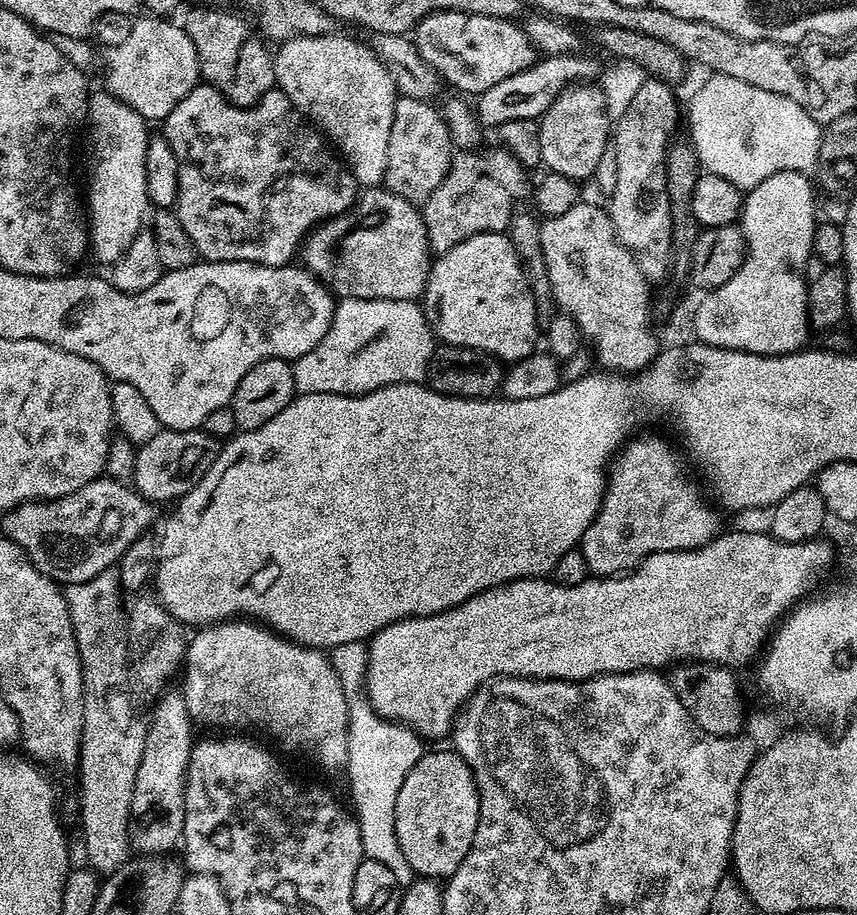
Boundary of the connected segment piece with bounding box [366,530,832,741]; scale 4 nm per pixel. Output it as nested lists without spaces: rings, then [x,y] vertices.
[[[721,531],[708,544],[692,548],[688,552],[655,552],[650,554],[635,570],[619,576],[596,576],[578,585],[562,585],[552,578],[533,578],[530,580],[512,580],[508,584],[499,584],[479,592],[453,608],[442,610],[429,616],[408,616],[405,620],[394,622],[376,633],[368,644],[368,674],[366,677],[366,698],[374,706],[379,716],[397,724],[413,728],[417,736],[436,740],[451,733],[456,717],[468,699],[490,680],[502,676],[526,676],[534,680],[591,680],[594,676],[609,676],[612,672],[642,672],[645,670],[664,670],[681,662],[703,660],[709,664],[737,666],[748,664],[765,651],[770,637],[776,631],[781,620],[790,609],[799,604],[817,587],[816,583],[824,576],[824,571],[832,564],[832,548],[824,538],[804,542],[782,542],[776,540],[767,531],[764,532],[728,532]]]

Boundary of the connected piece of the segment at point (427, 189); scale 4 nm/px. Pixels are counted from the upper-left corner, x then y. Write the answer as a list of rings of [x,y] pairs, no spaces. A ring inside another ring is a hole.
[[[400,96],[394,106],[394,118],[390,126],[383,187],[417,206],[423,205],[430,194],[438,190],[442,178],[446,178],[450,170],[454,155],[454,145],[443,111],[434,105],[426,100]]]

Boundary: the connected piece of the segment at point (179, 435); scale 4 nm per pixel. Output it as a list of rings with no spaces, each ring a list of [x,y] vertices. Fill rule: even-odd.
[[[163,429],[136,448],[136,461],[130,477],[136,492],[147,500],[175,502],[186,495],[210,470],[220,456],[221,441],[203,430]]]

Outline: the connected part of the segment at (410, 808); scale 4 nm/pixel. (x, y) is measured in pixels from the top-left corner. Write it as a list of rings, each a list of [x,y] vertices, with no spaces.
[[[428,750],[398,790],[394,834],[398,834],[398,846],[417,877],[447,878],[462,866],[462,858],[474,842],[479,817],[480,792],[467,762],[454,750]]]

